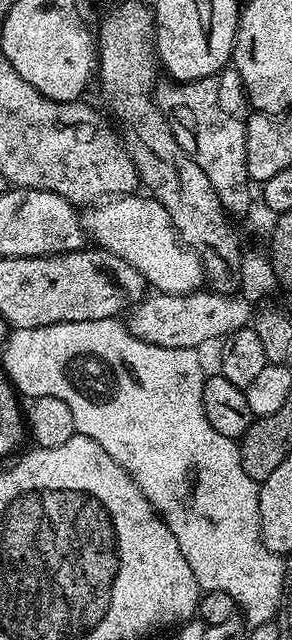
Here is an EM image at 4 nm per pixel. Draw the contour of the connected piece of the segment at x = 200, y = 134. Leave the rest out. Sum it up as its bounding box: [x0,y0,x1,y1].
[160,76,246,186]

